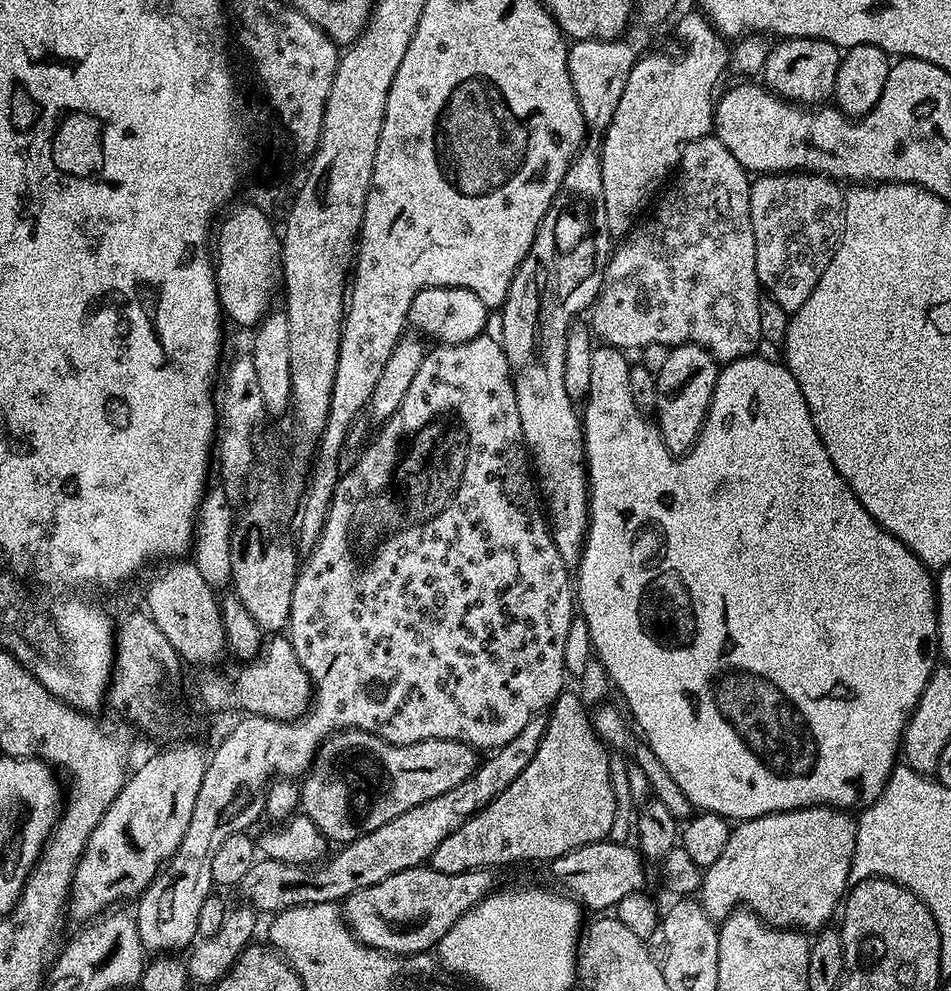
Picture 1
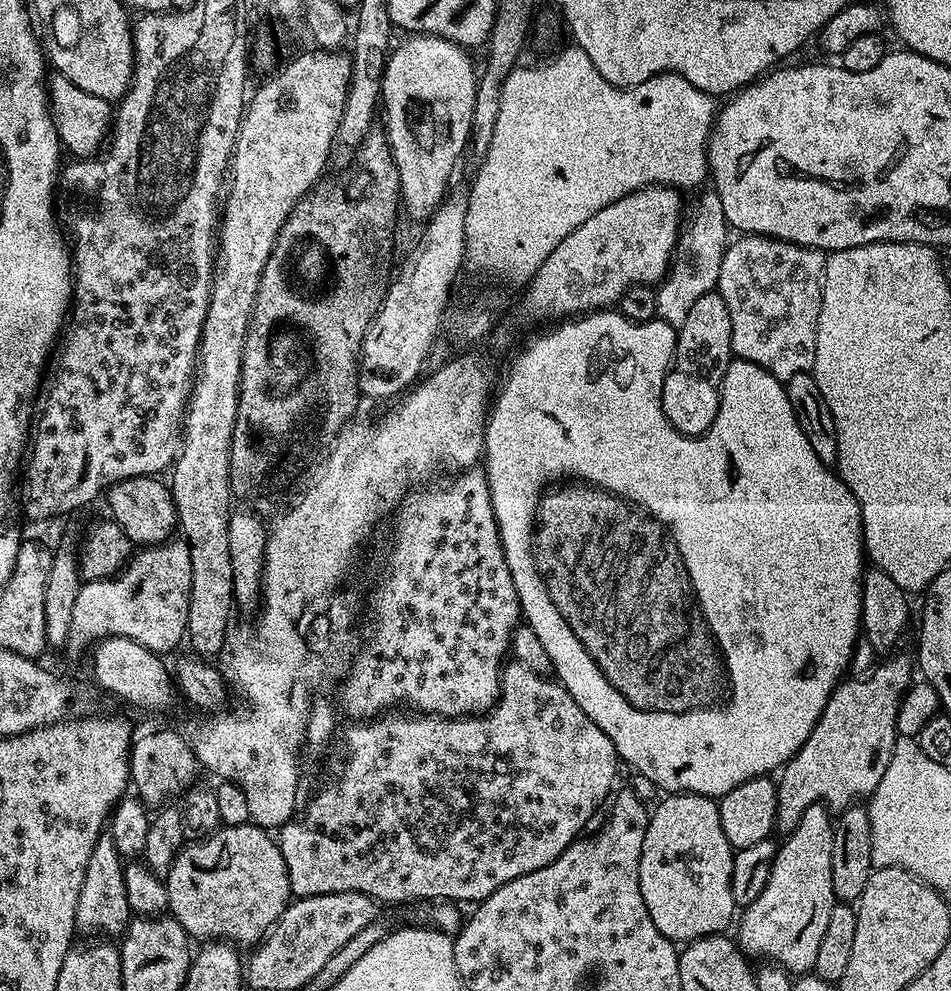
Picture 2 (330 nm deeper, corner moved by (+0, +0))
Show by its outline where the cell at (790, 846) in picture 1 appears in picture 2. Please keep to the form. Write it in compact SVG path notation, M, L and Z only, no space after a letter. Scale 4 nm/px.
M896 655L881 659L868 675L848 678L850 680L837 684L832 697L826 702L826 710L822 710L814 730L810 730L810 738L806 738L806 742L784 765L776 780L776 828L782 830L781 833L787 834L796 829L802 814L810 806L823 804L829 810L843 810L861 798L871 797L878 782L882 782L882 774L886 774L886 766L890 766L890 758L894 758L900 699L914 680L913 661L911 664L906 657Z

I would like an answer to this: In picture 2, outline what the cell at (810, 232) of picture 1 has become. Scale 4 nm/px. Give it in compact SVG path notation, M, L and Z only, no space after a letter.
M744 234L736 239L724 252L715 286L722 302L726 302L726 310L730 310L733 357L762 366L782 382L794 374L811 373L824 289L825 253L816 246L807 248L768 236Z

